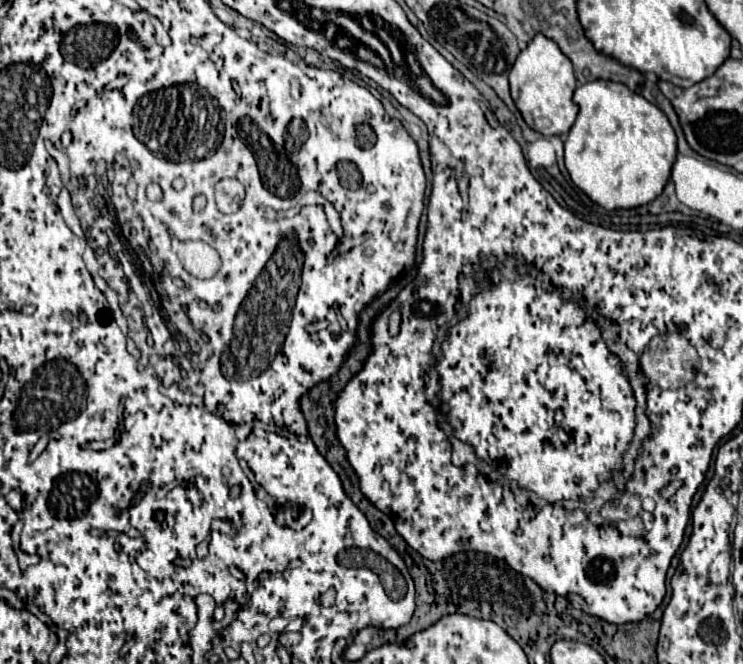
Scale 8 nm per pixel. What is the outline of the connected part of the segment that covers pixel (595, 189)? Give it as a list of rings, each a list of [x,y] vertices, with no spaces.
[[[606,80],[578,86],[574,102],[580,112],[564,142],[572,182],[606,210],[652,202],[664,190],[676,158],[676,134],[664,112],[628,86]]]

